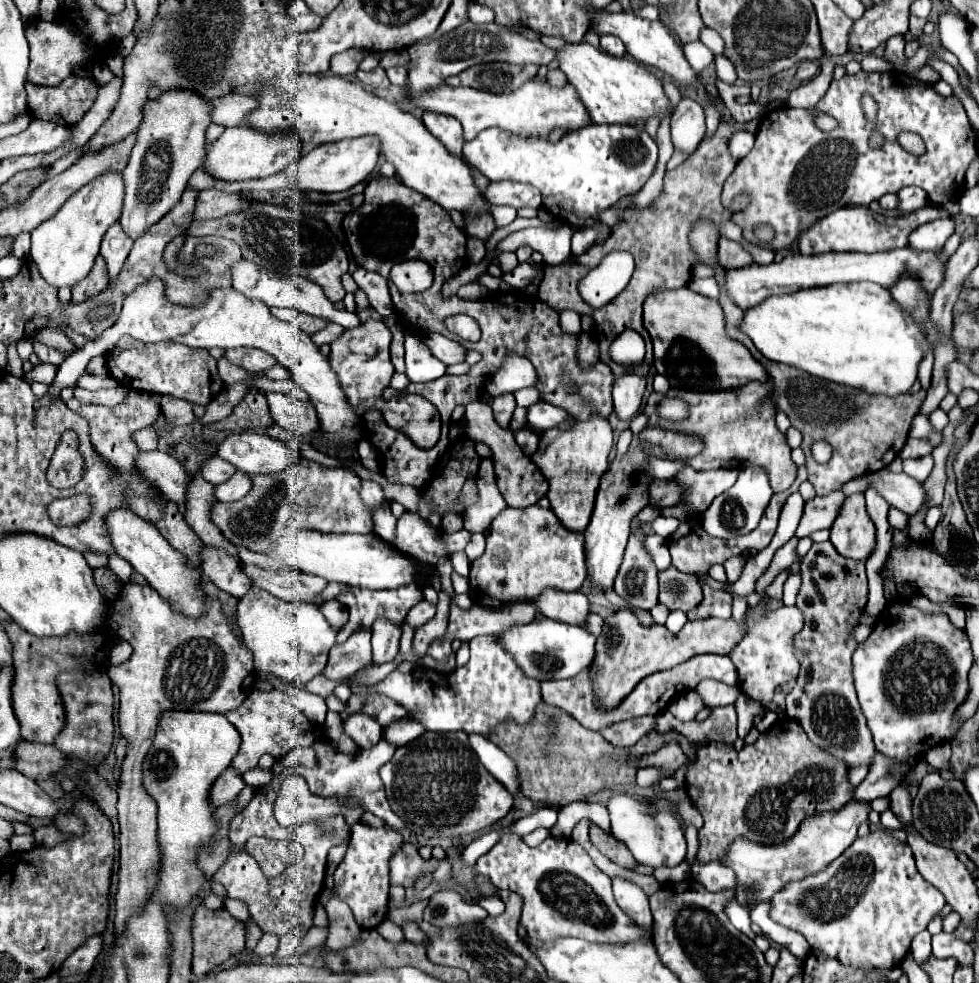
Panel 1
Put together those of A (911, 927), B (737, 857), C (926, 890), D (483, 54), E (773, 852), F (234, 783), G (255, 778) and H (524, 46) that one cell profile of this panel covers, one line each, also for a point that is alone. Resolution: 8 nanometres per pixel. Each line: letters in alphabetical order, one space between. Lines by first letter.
A C
B E
D H
F
G

